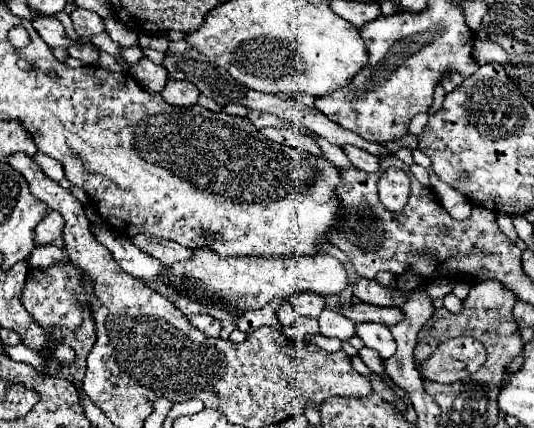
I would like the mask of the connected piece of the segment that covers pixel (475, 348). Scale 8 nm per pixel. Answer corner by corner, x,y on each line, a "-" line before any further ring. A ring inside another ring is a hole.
469,336
451,338
439,344
435,354
421,364
421,374
429,380
451,384
477,372
479,366
485,364
485,358
487,354
479,340

